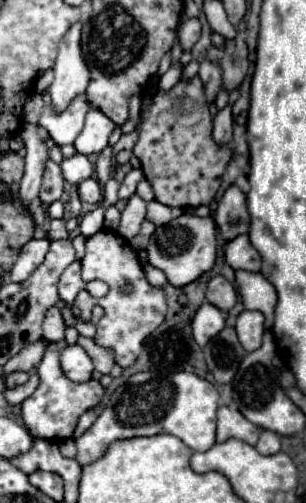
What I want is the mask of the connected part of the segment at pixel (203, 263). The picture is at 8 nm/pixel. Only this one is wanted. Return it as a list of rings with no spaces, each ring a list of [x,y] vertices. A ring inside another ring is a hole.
[[[182,214],[180,218],[172,220],[170,224],[158,226],[148,244],[148,262],[152,266],[160,268],[172,286],[186,286],[186,284],[194,282],[198,276],[202,276],[204,272],[208,272],[214,266],[214,260],[216,260],[216,224],[214,224],[212,216],[200,218],[194,214]]]

